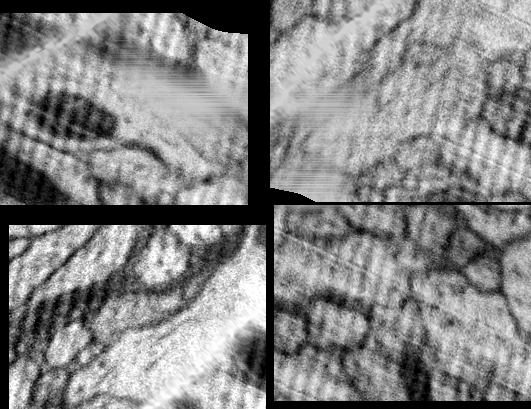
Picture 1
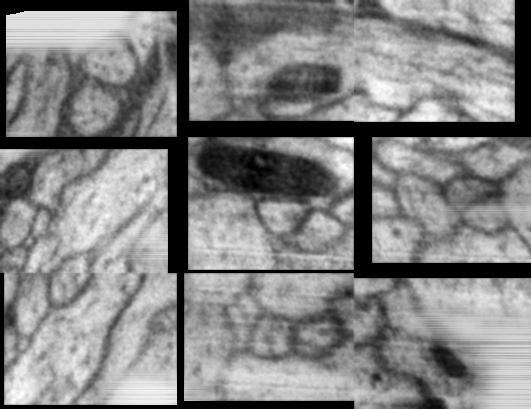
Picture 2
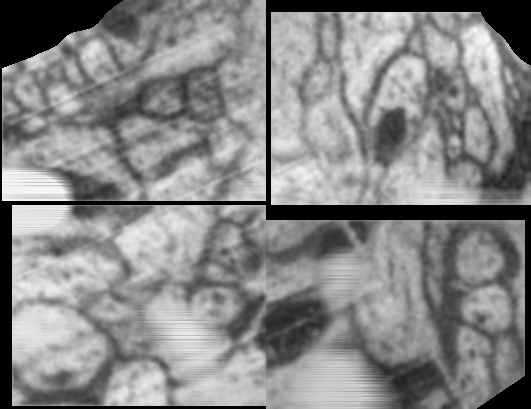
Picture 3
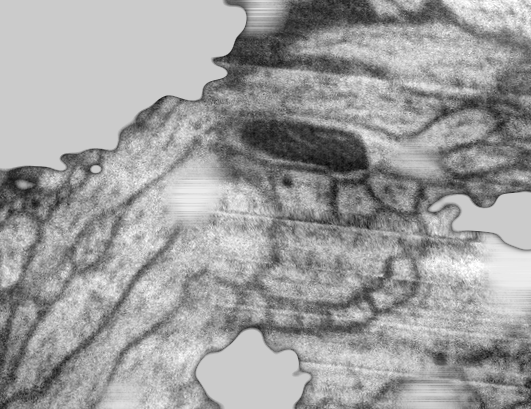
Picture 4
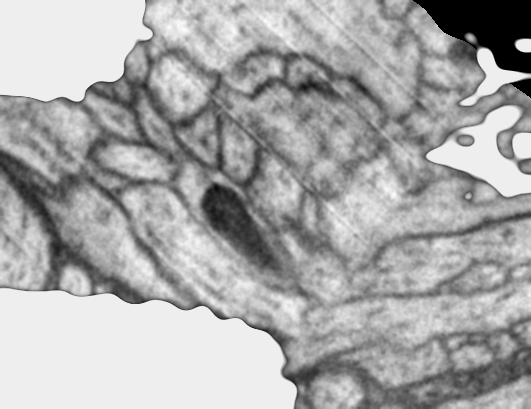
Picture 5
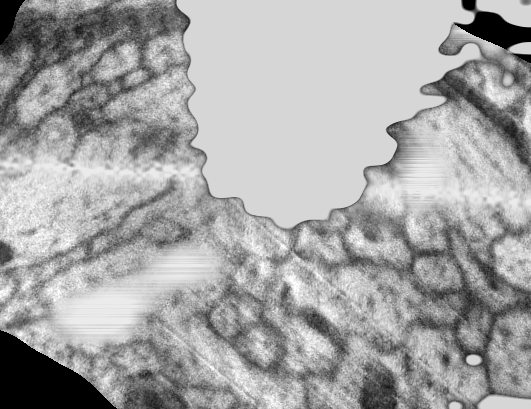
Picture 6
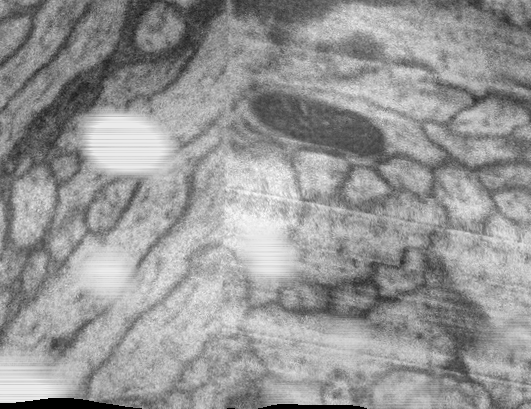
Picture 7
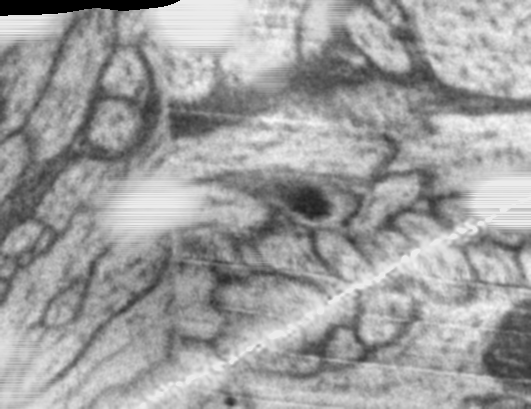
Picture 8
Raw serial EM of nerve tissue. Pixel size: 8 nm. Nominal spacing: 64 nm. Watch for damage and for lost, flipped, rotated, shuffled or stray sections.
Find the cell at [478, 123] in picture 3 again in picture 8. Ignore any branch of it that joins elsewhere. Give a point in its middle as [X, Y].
[22, 238]

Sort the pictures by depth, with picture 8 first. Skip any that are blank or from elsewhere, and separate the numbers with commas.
8, 5, 4, 7, 2, 1, 6, 3

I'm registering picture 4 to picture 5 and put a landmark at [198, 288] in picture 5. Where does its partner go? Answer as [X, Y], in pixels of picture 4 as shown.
[316, 74]

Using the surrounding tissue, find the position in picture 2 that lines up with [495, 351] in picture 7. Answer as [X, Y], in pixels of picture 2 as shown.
[470, 384]

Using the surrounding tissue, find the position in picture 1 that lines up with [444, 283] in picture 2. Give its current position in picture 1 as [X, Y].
[445, 321]

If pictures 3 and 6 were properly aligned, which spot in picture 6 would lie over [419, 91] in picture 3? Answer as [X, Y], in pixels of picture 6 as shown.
[105, 128]

